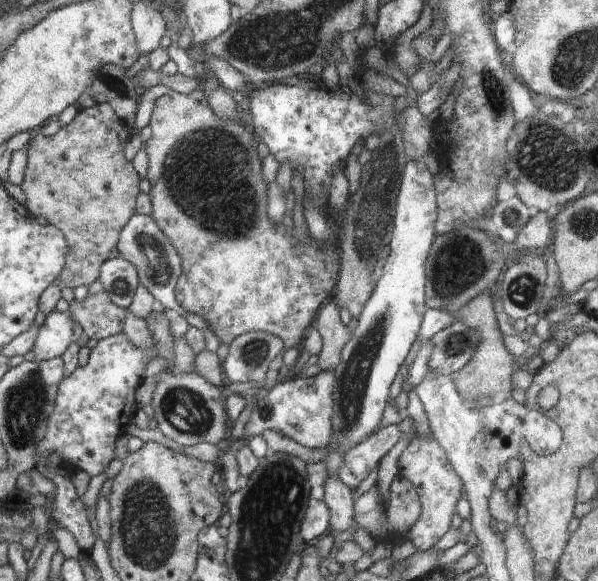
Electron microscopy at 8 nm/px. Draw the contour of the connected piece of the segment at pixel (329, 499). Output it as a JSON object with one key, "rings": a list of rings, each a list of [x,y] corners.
{"rings":[[[329,475],[325,480],[322,501],[329,509],[330,526],[335,535],[351,526],[354,518],[352,492],[337,475]]]}

